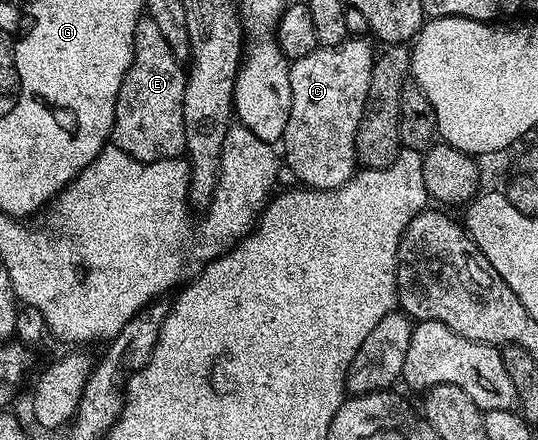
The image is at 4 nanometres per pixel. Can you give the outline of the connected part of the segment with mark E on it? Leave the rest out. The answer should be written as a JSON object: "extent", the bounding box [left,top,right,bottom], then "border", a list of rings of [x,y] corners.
{"extent":[110,17,187,163],"border":[[[150,17],[140,19],[135,30],[135,52],[133,61],[125,73],[125,81],[121,81],[121,89],[117,93],[115,121],[111,130],[110,142],[125,153],[129,153],[142,163],[152,163],[162,159],[178,159],[187,150],[185,145],[185,85],[187,71],[184,64],[175,56],[165,41],[165,33],[157,29],[157,24]]]}

